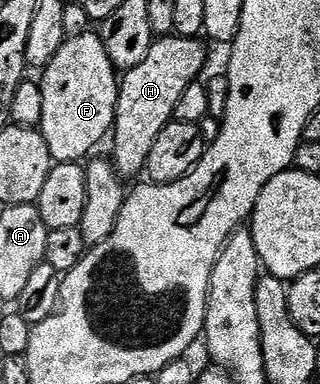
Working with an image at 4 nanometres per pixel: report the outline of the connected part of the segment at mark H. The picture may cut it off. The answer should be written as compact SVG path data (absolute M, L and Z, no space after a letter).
M177 34L156 38L145 61L122 76L113 128L115 144L109 152L120 176L144 174L149 149L153 149L157 133L174 120L181 93L200 78L199 74L207 63L207 51L199 42L198 38L186 39L184 35Z

